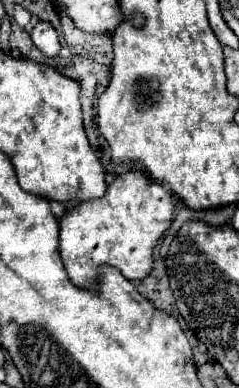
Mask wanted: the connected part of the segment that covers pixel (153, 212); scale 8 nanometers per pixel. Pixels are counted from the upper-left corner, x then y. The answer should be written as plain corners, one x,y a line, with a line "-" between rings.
135,168
123,174
117,174
115,180
107,184
107,192
103,198
71,202
59,220
59,250
61,250
63,264
69,272
69,278
77,286
93,288
97,280
97,268
101,264
109,264
121,270
121,274
127,280
143,280
151,270
153,246
169,228
171,216
173,216
171,192
165,190
159,182
151,180
143,170
135,170

